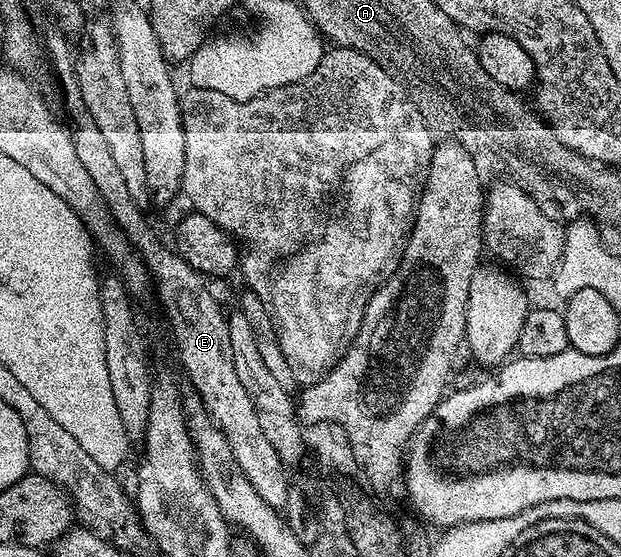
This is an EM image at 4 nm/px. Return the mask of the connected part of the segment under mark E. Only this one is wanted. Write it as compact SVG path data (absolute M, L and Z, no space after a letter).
M59 33L48 35L47 53L51 56L51 65L55 68L56 79L59 80L59 89L63 92L63 109L71 116L73 147L77 147L77 155L81 158L85 171L89 171L107 212L131 242L132 248L138 252L143 264L148 268L148 273L151 274L155 295L158 295L169 319L179 361L194 387L194 394L202 400L203 408L225 435L240 472L253 484L263 502L281 509L288 499L291 486L290 479L287 479L288 470L272 443L266 438L265 431L258 421L257 411L254 410L253 403L250 402L249 395L246 394L245 387L234 370L226 312L221 311L204 274L186 263L174 248L168 244L166 246L154 227L147 222L147 217L143 214L146 213L144 206L133 203L109 146L101 136L97 123L93 123L85 107L85 99L81 99L81 87L77 83L73 53L71 57L71 49L62 37L64 34Z

